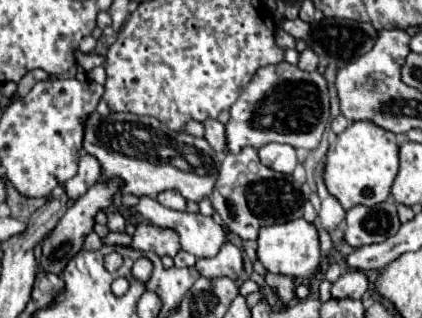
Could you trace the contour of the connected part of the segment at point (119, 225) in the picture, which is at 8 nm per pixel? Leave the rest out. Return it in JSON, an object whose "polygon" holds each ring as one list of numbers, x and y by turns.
{"polygon":[[111,212,109,214,109,222,107,222,107,226,109,226,109,230,111,232,125,232,125,218,119,214,119,212]]}

